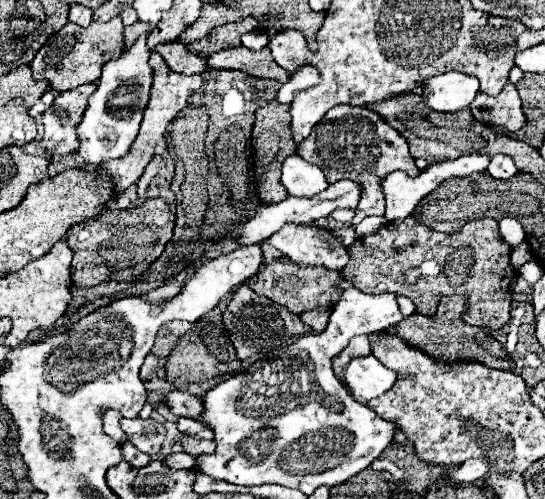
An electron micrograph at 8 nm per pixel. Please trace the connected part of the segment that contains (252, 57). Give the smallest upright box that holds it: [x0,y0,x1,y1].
[207,46,287,82]

